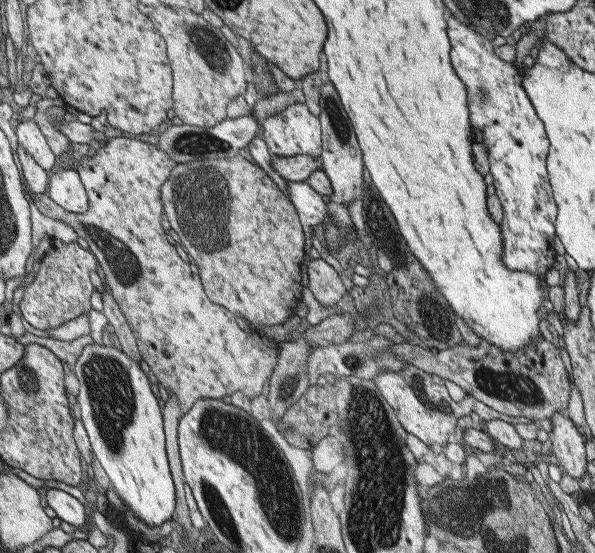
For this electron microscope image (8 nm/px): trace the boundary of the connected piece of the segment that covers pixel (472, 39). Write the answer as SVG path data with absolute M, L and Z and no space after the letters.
M454 17L446 21L446 33L450 39L450 63L458 79L464 84L470 125L482 133L482 141L486 145L487 160L493 181L493 191L498 198L503 218L499 228L502 230L503 253L502 261L512 271L533 273L536 277L544 275L550 267L550 257L554 251L550 249L550 241L554 237L556 204L553 200L551 187L546 175L546 156L549 141L543 123L535 114L534 108L521 86L521 72L512 63L502 61L493 52L490 40L480 36L472 27L458 23Z

